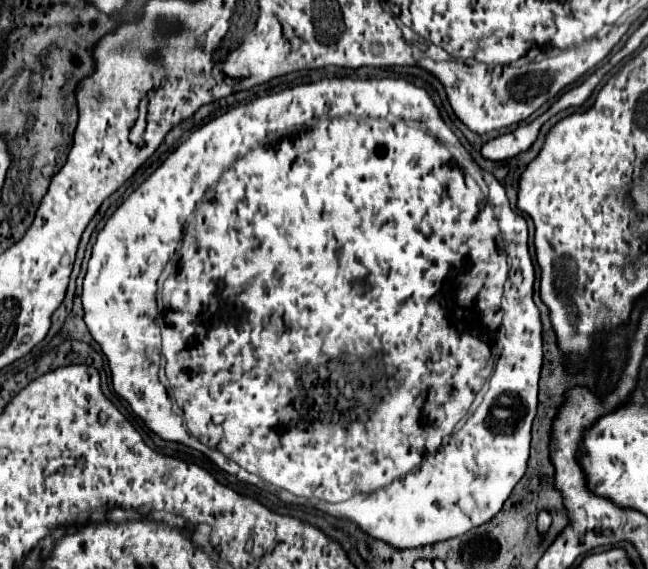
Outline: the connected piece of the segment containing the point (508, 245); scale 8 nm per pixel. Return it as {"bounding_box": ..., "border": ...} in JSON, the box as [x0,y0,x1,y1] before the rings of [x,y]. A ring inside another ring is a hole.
{"bounding_box":[83,77,543,549],"border":[[[333,77],[322,78],[317,83],[303,84],[303,87],[293,87],[293,89],[285,89],[285,91],[279,91],[279,93],[273,93],[273,95],[267,95],[267,97],[261,97],[261,99],[255,99],[247,105],[241,105],[241,107],[235,107],[231,111],[227,111],[225,115],[217,117],[217,119],[211,119],[207,125],[203,125],[199,131],[195,131],[183,145],[179,145],[159,167],[157,171],[143,183],[139,185],[125,201],[121,207],[117,207],[117,211],[107,219],[105,227],[99,231],[97,235],[97,241],[93,245],[93,255],[89,259],[89,267],[87,267],[87,275],[85,275],[85,281],[83,281],[83,309],[85,309],[85,323],[89,327],[89,333],[93,335],[93,339],[101,345],[101,351],[107,355],[109,359],[109,369],[111,369],[111,379],[113,379],[113,389],[117,395],[121,395],[129,405],[131,409],[147,423],[147,427],[157,433],[161,439],[165,441],[177,441],[177,443],[183,443],[183,445],[189,445],[189,447],[197,447],[201,449],[201,443],[211,447],[211,449],[217,449],[215,451],[215,457],[211,457],[223,471],[231,473],[231,475],[237,475],[239,471],[235,471],[235,467],[245,467],[249,473],[253,475],[259,475],[263,477],[265,481],[281,487],[281,489],[287,489],[299,497],[303,497],[303,506],[315,507],[324,513],[333,513],[335,517],[342,519],[349,519],[353,523],[357,523],[365,533],[369,533],[371,537],[375,539],[381,539],[381,541],[387,541],[389,545],[397,547],[397,549],[413,549],[413,547],[423,547],[423,545],[433,545],[437,541],[445,541],[445,539],[453,539],[453,537],[459,537],[463,533],[467,533],[469,529],[473,527],[479,527],[483,523],[487,523],[491,517],[495,517],[499,513],[499,509],[503,507],[505,499],[511,495],[513,487],[517,485],[517,481],[523,477],[525,469],[527,469],[527,457],[529,457],[529,443],[531,443],[531,423],[533,423],[533,417],[537,414],[537,381],[539,381],[539,373],[541,373],[541,363],[543,363],[543,349],[541,349],[541,321],[539,321],[539,309],[537,305],[533,303],[533,283],[535,283],[535,271],[533,271],[533,261],[531,261],[531,255],[529,255],[529,249],[527,249],[527,223],[525,219],[511,211],[509,207],[509,201],[507,201],[507,195],[505,195],[505,189],[503,185],[495,179],[495,176],[488,171],[481,169],[477,163],[470,156],[469,152],[461,145],[458,138],[451,133],[451,130],[443,119],[439,117],[439,111],[435,107],[435,103],[431,101],[429,93],[421,87],[415,87],[407,81],[403,81],[401,78],[386,77],[386,78],[357,78],[357,77]],[[179,245],[179,261],[177,261],[177,273],[173,273],[167,281],[165,281],[165,287],[163,287],[163,305],[165,305],[165,311],[161,315],[161,339],[157,340],[157,279],[163,271],[163,267],[167,265],[167,261],[173,257],[175,253],[175,247]],[[235,295],[239,295],[239,303],[243,303],[243,311],[251,311],[251,321],[245,325],[245,321],[239,321],[239,317],[235,317]],[[255,339],[259,339],[259,343],[263,343],[263,355],[267,355],[267,359],[271,359],[271,363],[245,363],[249,353],[253,357],[253,349],[249,347],[249,341],[255,343]],[[161,341],[161,353],[165,355],[167,363],[165,363],[165,373],[167,373],[167,379],[171,383],[171,389],[173,389],[173,395],[177,399],[177,405],[183,409],[183,417],[175,415],[173,409],[171,409],[171,397],[167,393],[167,389],[161,385],[159,377],[157,377],[157,371],[159,371],[159,365],[161,365],[161,353],[157,351],[160,347]]]}

